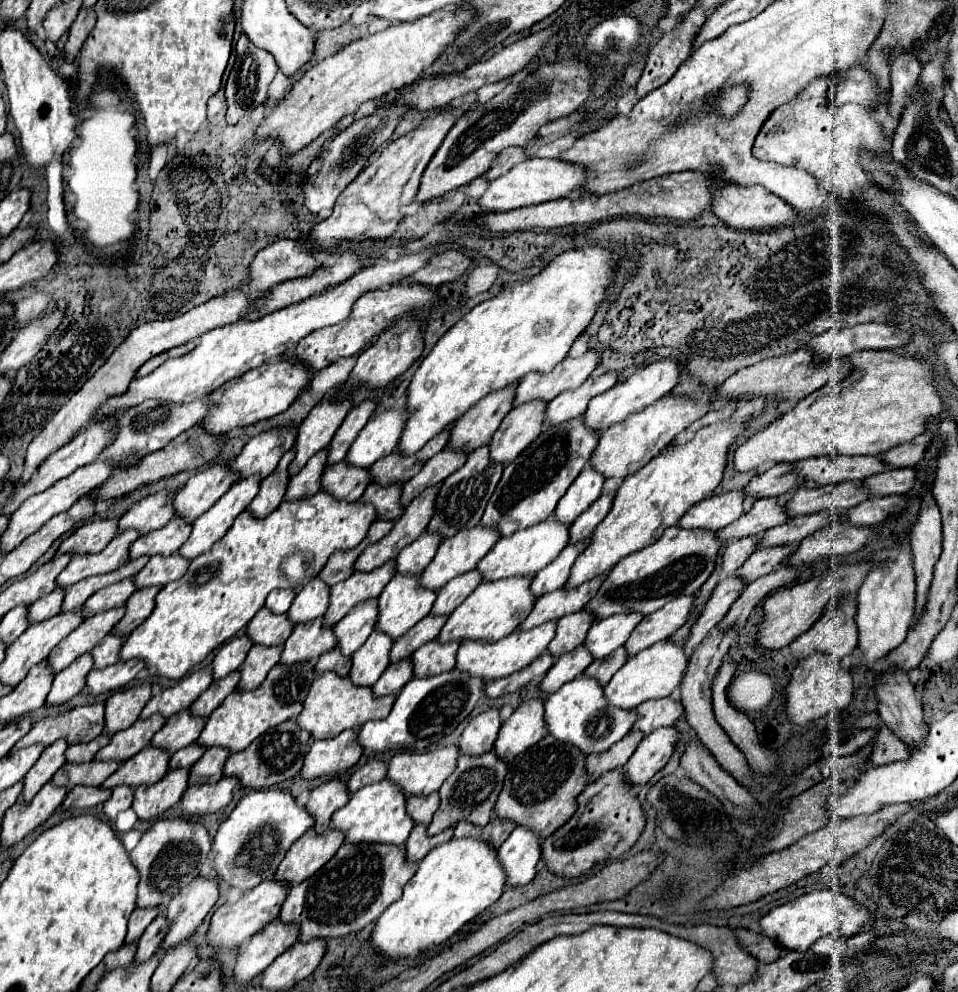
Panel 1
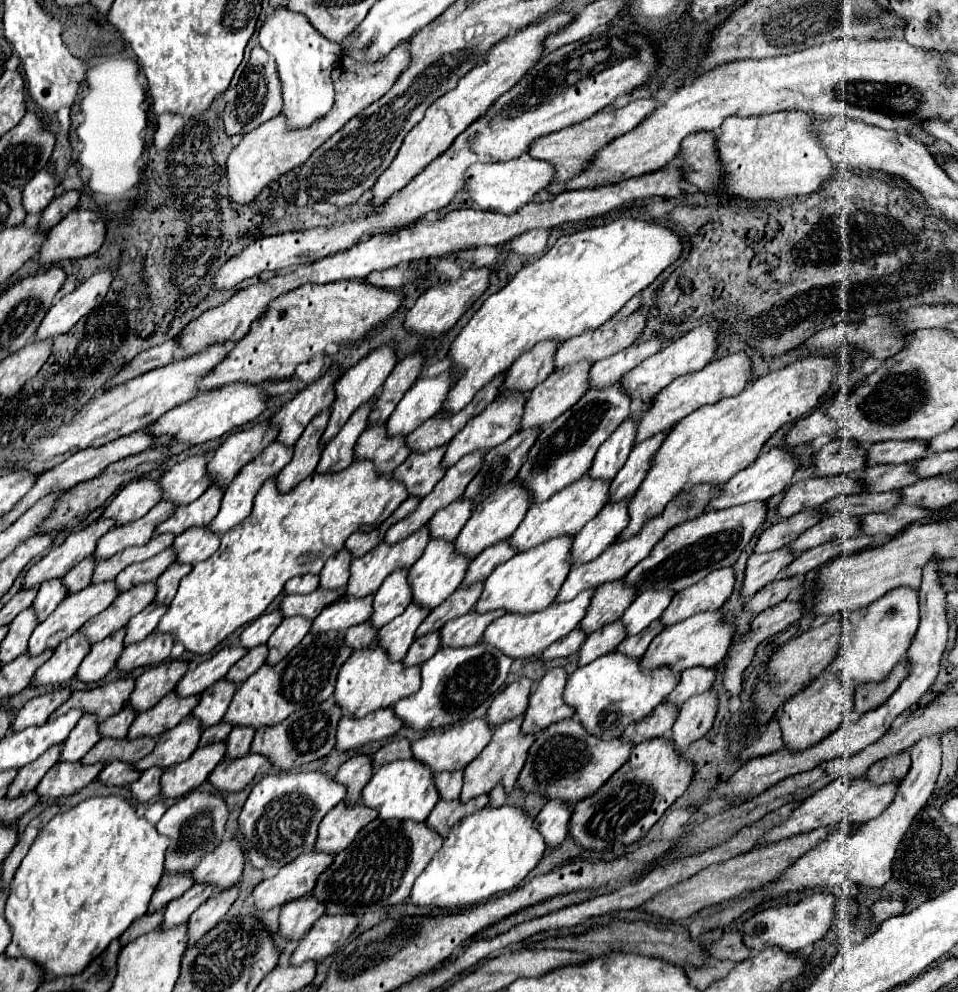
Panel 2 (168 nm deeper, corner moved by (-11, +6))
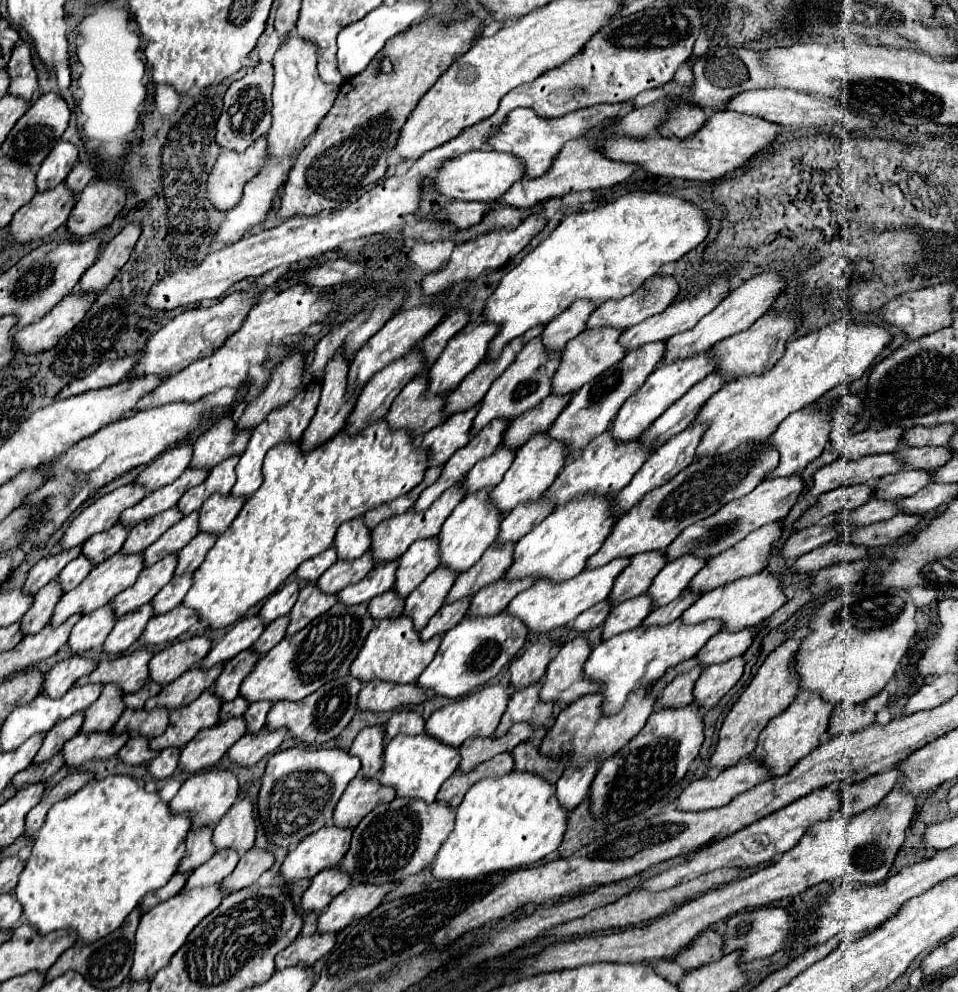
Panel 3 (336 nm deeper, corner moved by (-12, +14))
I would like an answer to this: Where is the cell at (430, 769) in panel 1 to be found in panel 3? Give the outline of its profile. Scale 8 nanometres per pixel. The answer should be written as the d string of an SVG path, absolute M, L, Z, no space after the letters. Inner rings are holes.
M498 683L498 685L482 687L470 693L468 697L452 699L448 705L432 713L432 717L426 721L426 731L450 747L460 747L468 737L490 737L496 731L506 711L506 703L510 695L512 695L512 687L508 683Z

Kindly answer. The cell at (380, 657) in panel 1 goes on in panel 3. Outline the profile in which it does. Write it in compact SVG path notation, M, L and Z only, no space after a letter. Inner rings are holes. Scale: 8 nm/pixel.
M440 565L406 597L404 615L414 617L416 629L422 629L444 605L444 599L452 589L456 577L458 573L452 573L452 569L444 569L444 565Z

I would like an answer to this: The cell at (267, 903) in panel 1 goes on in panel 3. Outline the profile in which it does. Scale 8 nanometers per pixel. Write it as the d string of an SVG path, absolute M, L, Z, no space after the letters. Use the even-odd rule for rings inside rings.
M328 823L324 825L324 829L320 829L320 833L306 837L298 845L298 849L288 853L282 865L282 877L286 879L286 883L296 883L304 877L312 879L322 869L340 863L344 853L348 851L352 831L354 829L344 829Z

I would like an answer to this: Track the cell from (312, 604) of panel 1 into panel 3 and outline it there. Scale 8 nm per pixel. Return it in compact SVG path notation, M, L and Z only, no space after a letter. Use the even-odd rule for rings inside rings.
M354 517L352 521L346 521L344 525L340 525L334 541L338 559L356 559L362 553L366 553L370 535L372 531L364 525L364 517L358 517L358 519Z

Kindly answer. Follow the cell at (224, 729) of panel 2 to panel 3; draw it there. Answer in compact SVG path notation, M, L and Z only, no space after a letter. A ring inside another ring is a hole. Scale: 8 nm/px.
M236 697L234 701L226 701L222 705L222 711L220 711L220 721L226 721L226 719L232 719L232 717L240 717L246 709L248 709L248 701L244 701L244 697Z

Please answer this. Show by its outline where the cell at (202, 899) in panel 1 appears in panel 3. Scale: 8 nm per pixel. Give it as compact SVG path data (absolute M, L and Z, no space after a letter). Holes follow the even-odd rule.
M246 797L246 799L236 801L228 809L228 813L216 823L212 841L218 849L234 847L234 849L238 849L238 853L244 853L254 845L254 837L256 837L254 805Z

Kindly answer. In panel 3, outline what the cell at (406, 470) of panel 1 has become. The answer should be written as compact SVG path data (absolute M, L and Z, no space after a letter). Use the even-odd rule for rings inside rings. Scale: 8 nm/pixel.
M536 325L536 329L530 329L528 333L524 333L524 337L516 337L516 341L510 341L504 347L504 353L500 353L500 357L496 357L496 361L488 361L488 365L480 363L472 373L468 373L464 377L464 381L448 395L448 403L446 403L448 413L454 415L460 411L466 411L472 405L476 405L476 401L482 401L482 397L490 389L492 381L506 371L506 367L514 361L514 357L520 353L520 349L532 337L540 335L544 331L544 327L546 325Z

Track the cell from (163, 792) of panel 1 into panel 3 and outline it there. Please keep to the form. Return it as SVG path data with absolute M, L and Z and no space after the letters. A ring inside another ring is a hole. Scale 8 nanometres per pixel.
M234 717L214 727L202 729L184 749L180 755L180 769L188 773L196 773L200 769L216 765L222 755L242 737L246 735L246 721L244 717Z

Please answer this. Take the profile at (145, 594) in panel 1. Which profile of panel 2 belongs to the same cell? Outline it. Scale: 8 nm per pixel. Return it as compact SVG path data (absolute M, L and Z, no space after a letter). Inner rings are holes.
M169 565L167 571L155 581L157 585L157 595L155 595L155 603L159 605L169 605L177 593L177 587L179 587L179 581L191 571L193 567L191 565Z

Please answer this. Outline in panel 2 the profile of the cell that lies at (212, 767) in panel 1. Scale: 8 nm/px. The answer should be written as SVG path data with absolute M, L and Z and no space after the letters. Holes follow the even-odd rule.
M233 727L229 737L225 739L227 751L225 751L223 759L231 761L231 759L239 759L239 757L247 755L249 745L253 741L253 735L255 735L255 729L251 729L251 727Z

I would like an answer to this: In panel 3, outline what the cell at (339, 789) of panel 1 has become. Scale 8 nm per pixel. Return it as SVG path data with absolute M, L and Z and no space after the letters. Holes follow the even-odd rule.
M370 725L364 727L352 747L350 753L360 757L362 761L362 775L364 777L378 777L382 769L382 755L384 755L384 727L382 725Z

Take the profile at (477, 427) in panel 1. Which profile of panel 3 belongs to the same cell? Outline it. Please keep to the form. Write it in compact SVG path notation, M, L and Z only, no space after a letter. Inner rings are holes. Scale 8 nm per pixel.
M580 299L576 301L576 305L572 305L572 309L566 309L560 317L556 317L556 321L548 323L542 331L542 341L544 345L548 345L548 349L564 349L566 343L570 339L574 339L578 333L584 331L584 325L588 321L588 313L592 313L592 309L596 309L598 305L588 305L588 301Z

